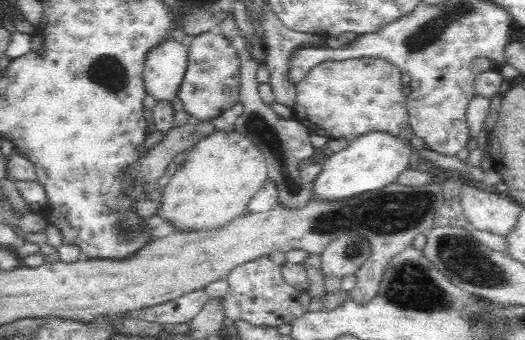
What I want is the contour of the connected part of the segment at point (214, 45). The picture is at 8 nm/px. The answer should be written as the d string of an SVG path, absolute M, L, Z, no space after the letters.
M209 31L195 35L189 46L188 66L179 88L183 110L196 121L212 121L239 101L239 66L237 50L221 34Z

